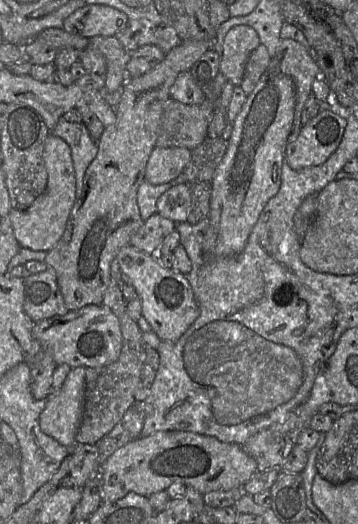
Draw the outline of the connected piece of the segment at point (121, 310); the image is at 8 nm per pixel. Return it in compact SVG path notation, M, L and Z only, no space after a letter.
M127 303L115 304L111 309L120 323L122 348L118 359L108 365L85 369L83 417L76 434L77 444L96 444L118 423L135 401L143 402L150 395L159 367L159 355L153 348L145 348L142 332L126 312Z

